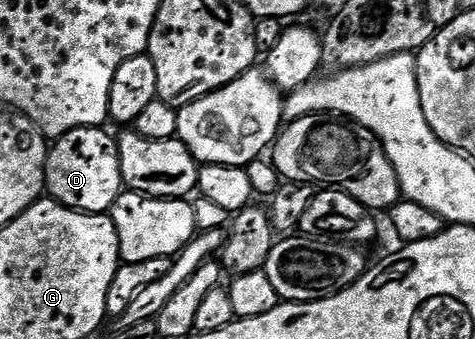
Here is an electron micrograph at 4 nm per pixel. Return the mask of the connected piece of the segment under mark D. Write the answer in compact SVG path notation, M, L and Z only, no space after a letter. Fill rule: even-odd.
M105 127L71 129L71 133L59 137L48 148L45 156L45 191L64 207L85 211L89 215L103 215L112 212L115 201L122 193L123 184L117 139L109 136L107 132Z

